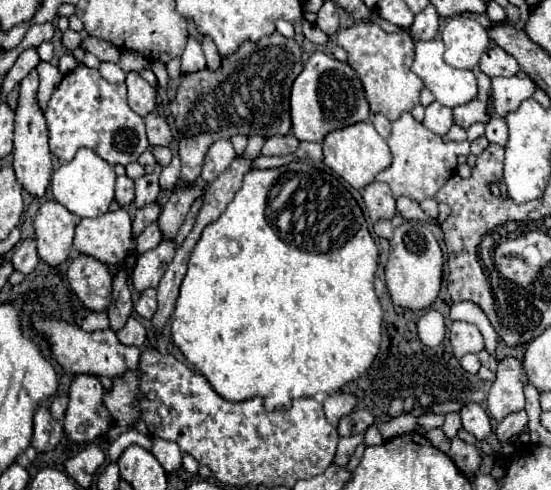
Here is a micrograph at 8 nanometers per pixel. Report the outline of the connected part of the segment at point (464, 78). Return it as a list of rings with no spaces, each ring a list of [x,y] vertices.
[[[432,39],[432,41],[414,41],[416,45],[416,59],[412,65],[412,71],[424,81],[424,85],[432,91],[432,95],[436,97],[438,103],[446,105],[446,107],[458,107],[464,105],[468,101],[472,101],[476,97],[476,77],[472,71],[466,69],[456,69],[450,67],[442,55],[444,55],[444,43],[442,39]]]

